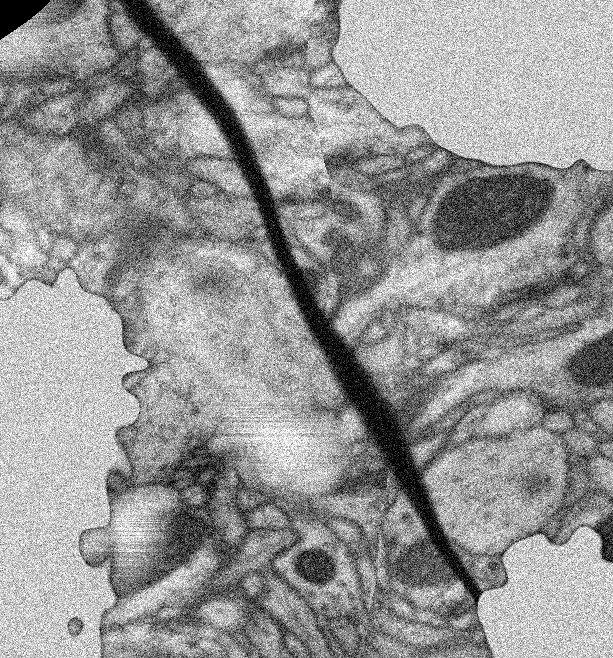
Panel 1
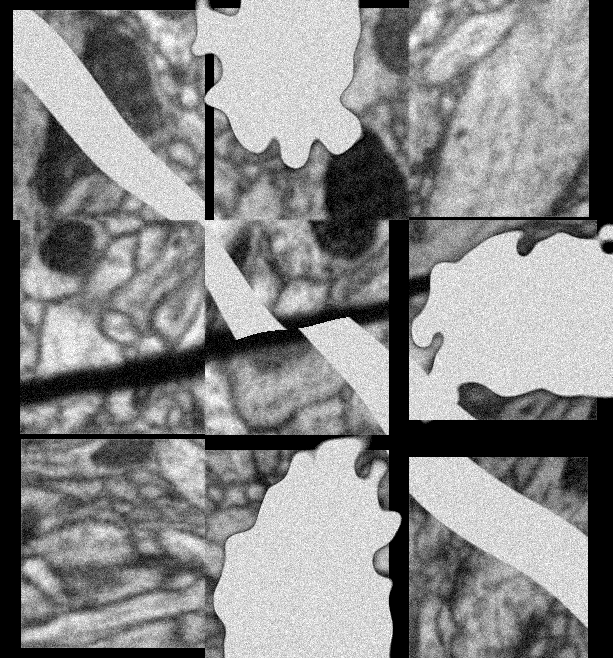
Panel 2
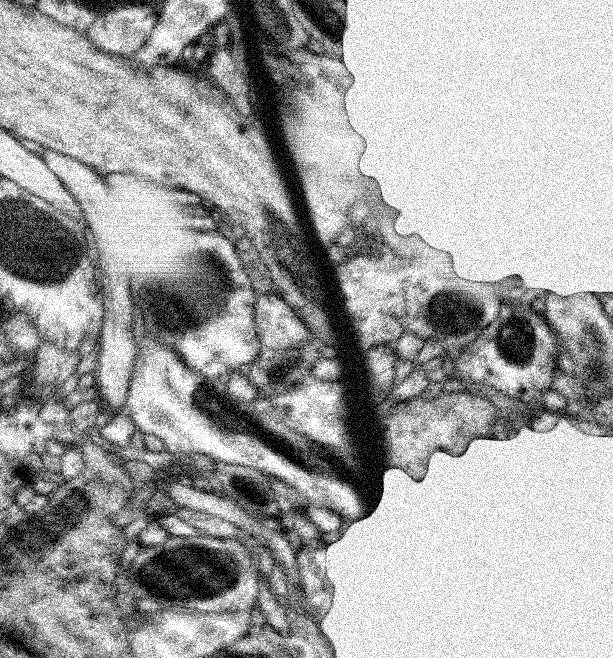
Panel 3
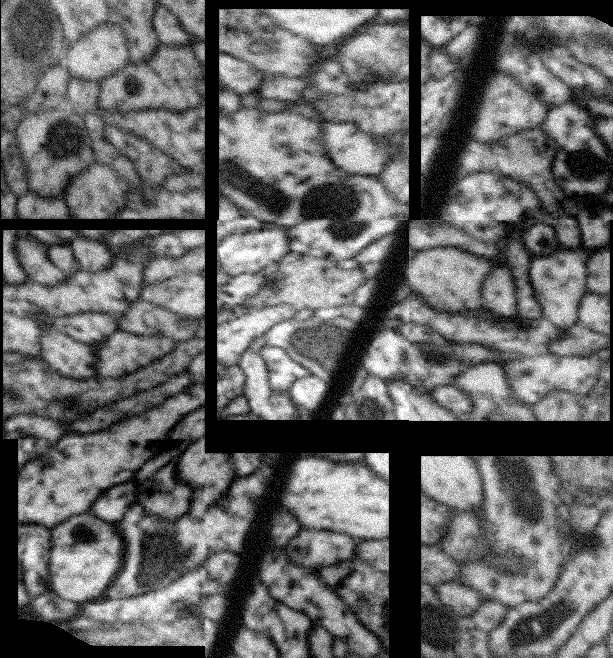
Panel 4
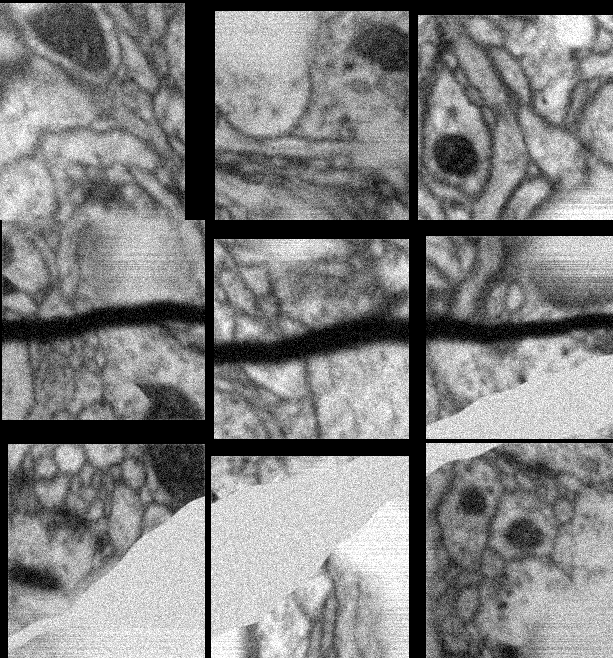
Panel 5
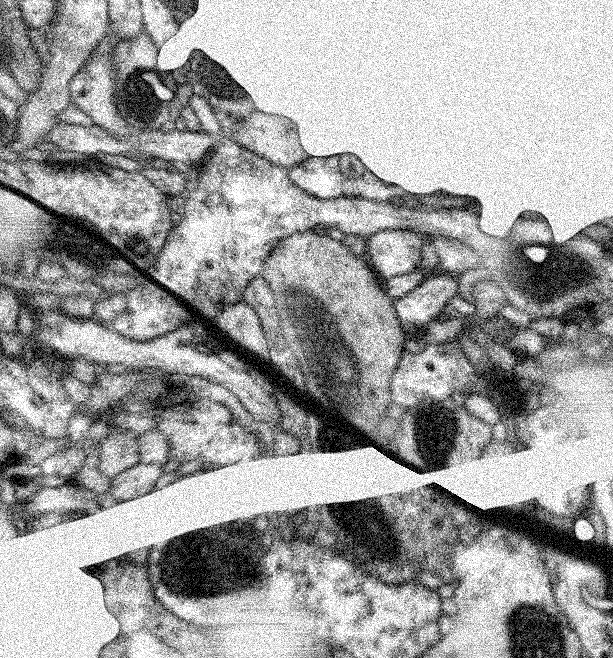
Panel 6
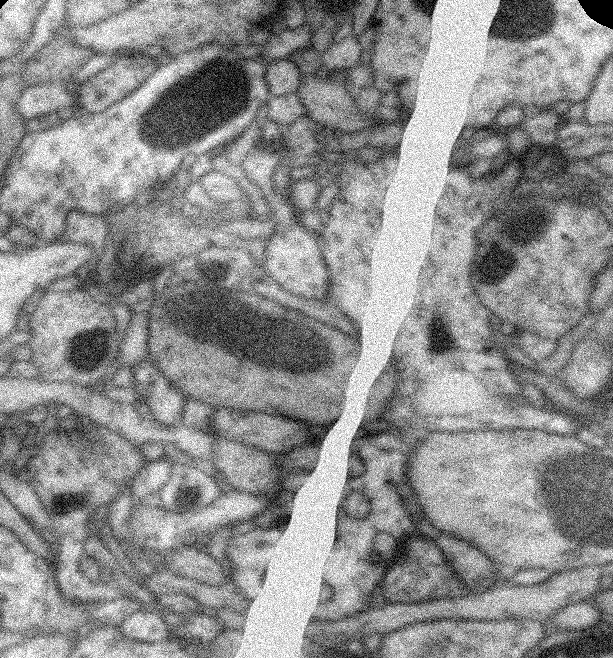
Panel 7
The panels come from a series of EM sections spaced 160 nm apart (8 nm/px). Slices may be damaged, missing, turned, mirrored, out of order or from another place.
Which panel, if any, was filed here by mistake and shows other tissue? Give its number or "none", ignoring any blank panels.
4

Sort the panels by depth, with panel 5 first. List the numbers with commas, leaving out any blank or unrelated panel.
5, 1, 6, 7, 2, 3

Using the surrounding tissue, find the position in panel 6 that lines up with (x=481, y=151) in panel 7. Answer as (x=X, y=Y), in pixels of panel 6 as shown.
(x=58, y=326)

